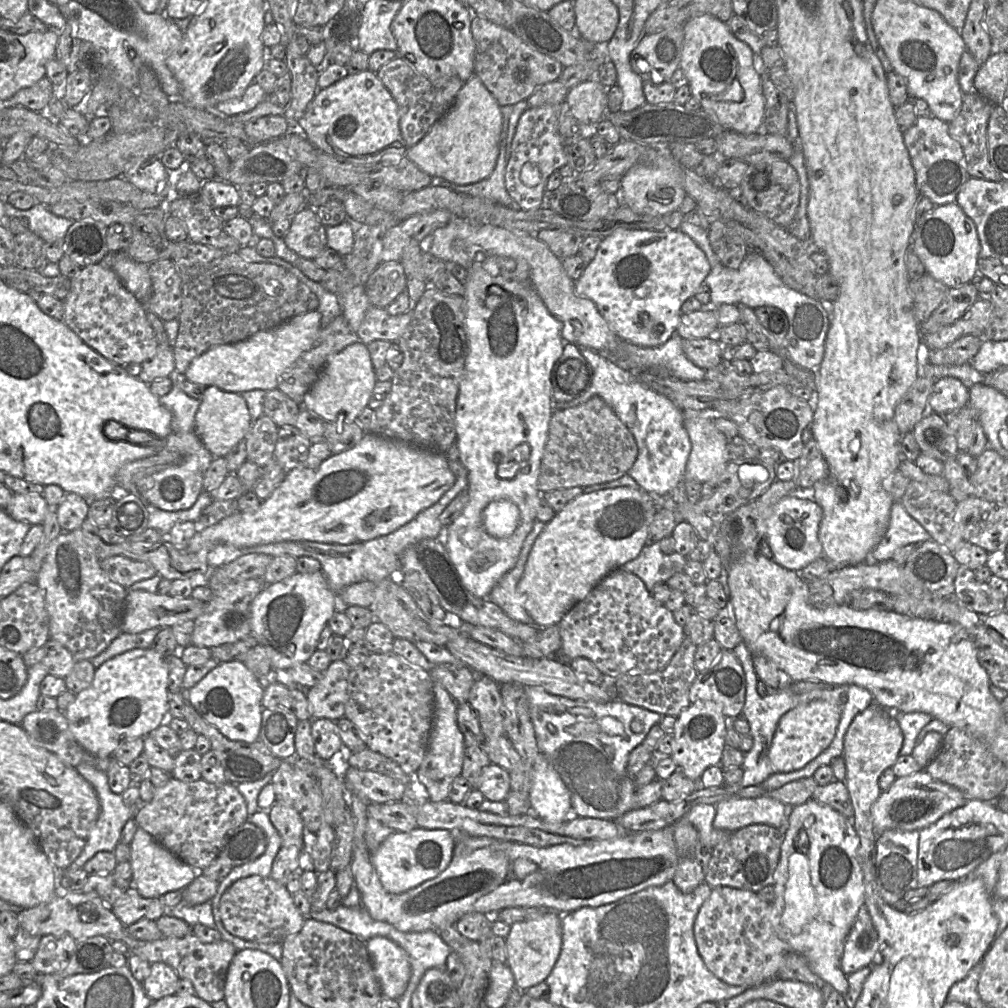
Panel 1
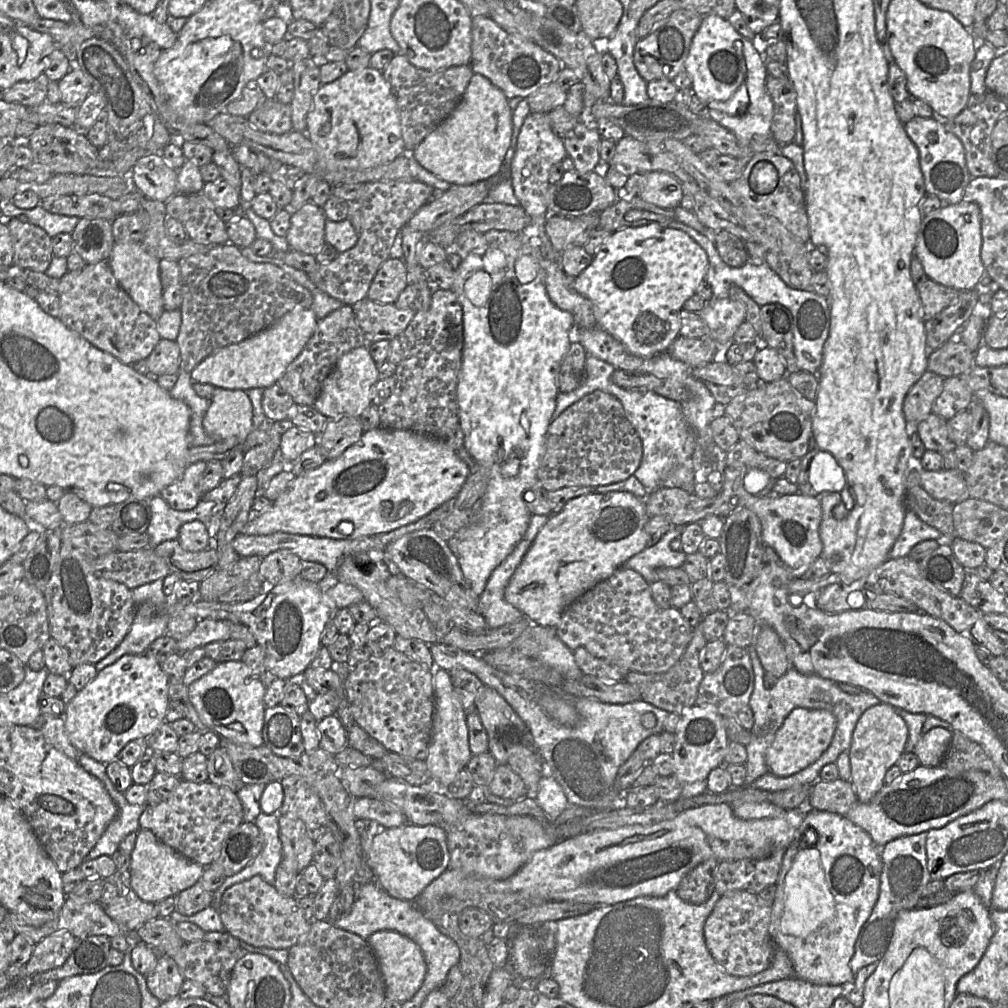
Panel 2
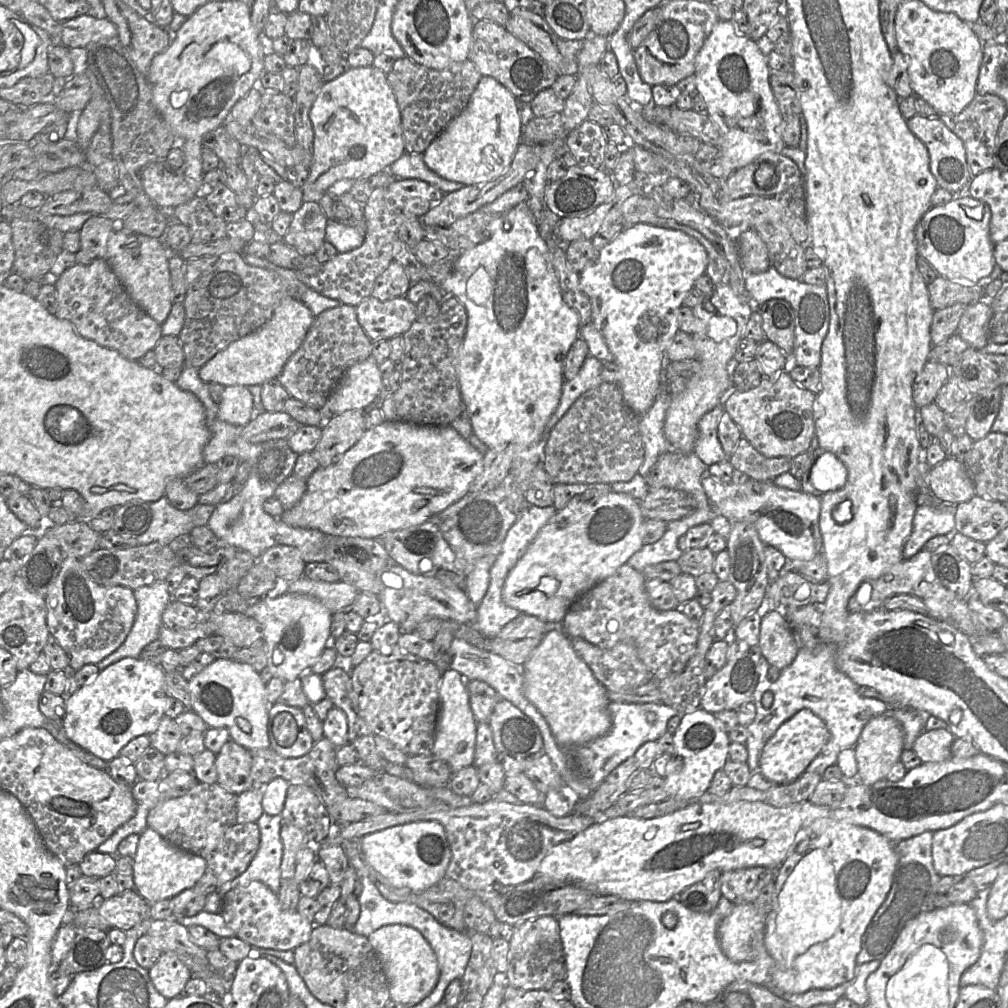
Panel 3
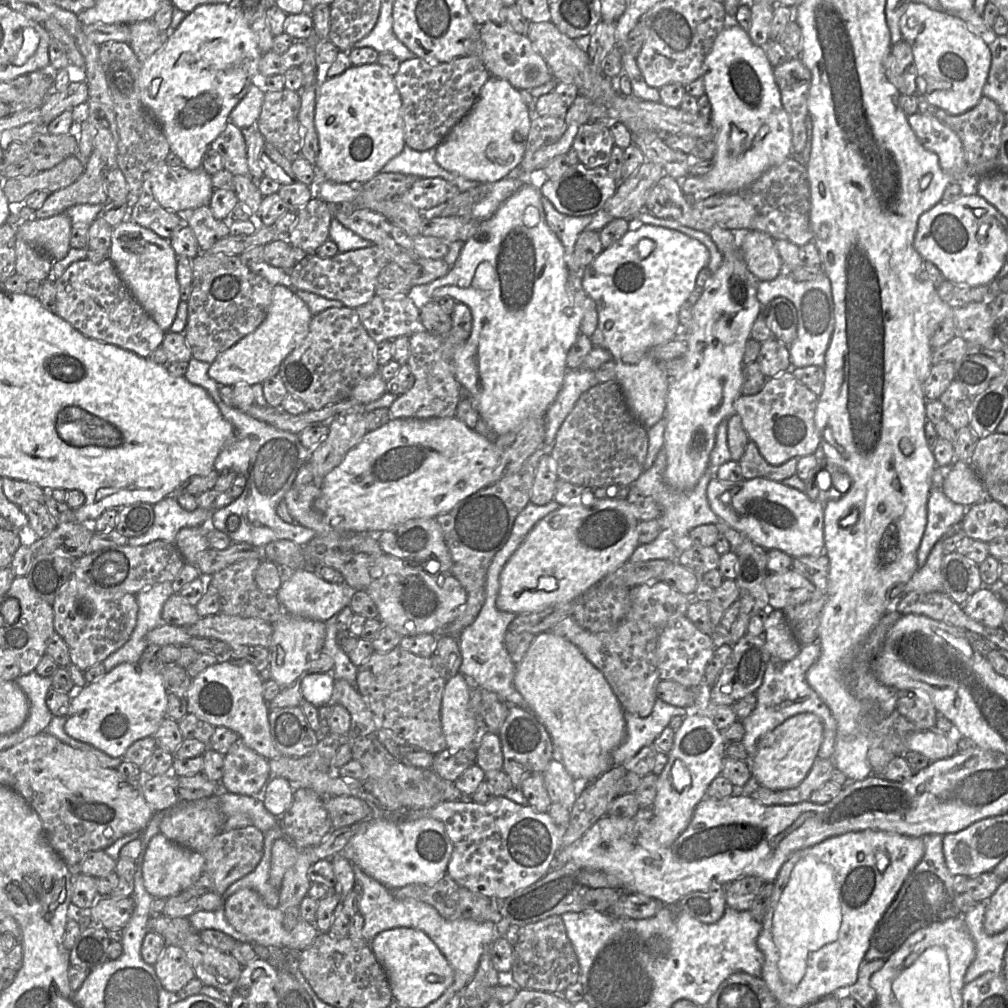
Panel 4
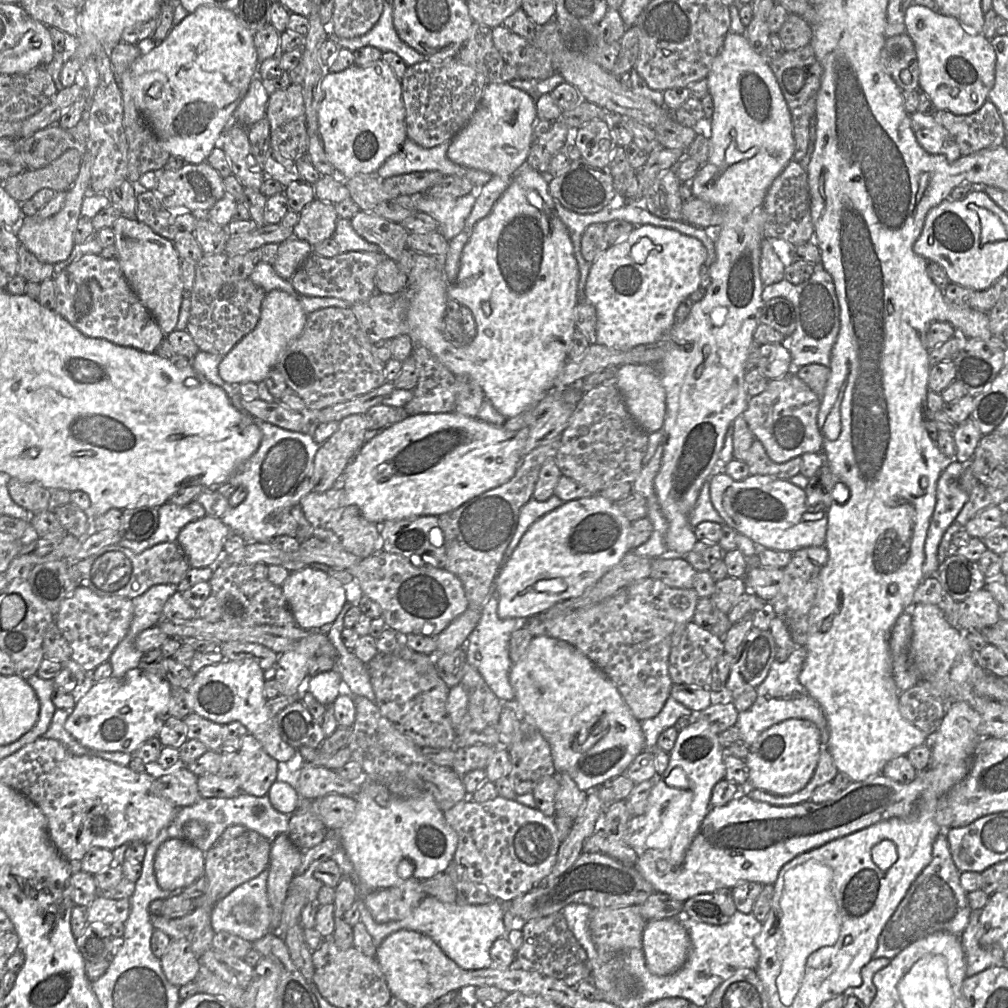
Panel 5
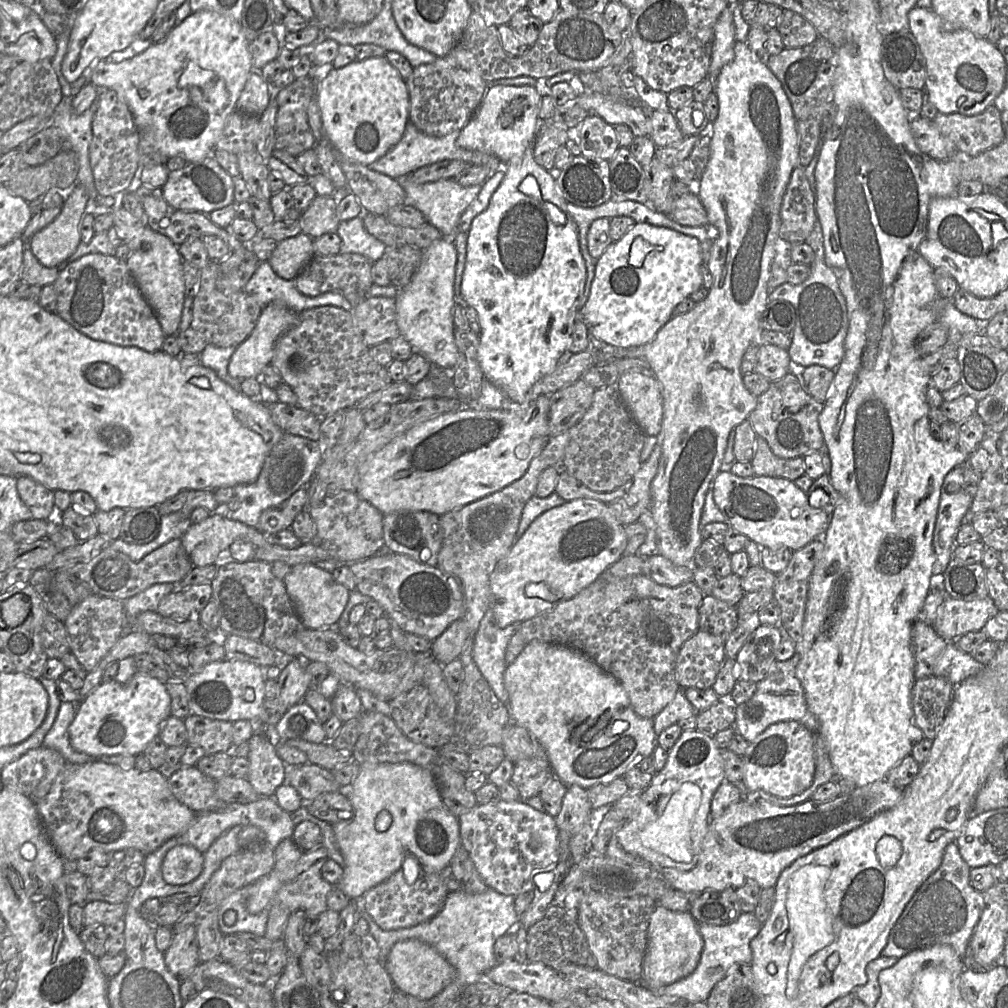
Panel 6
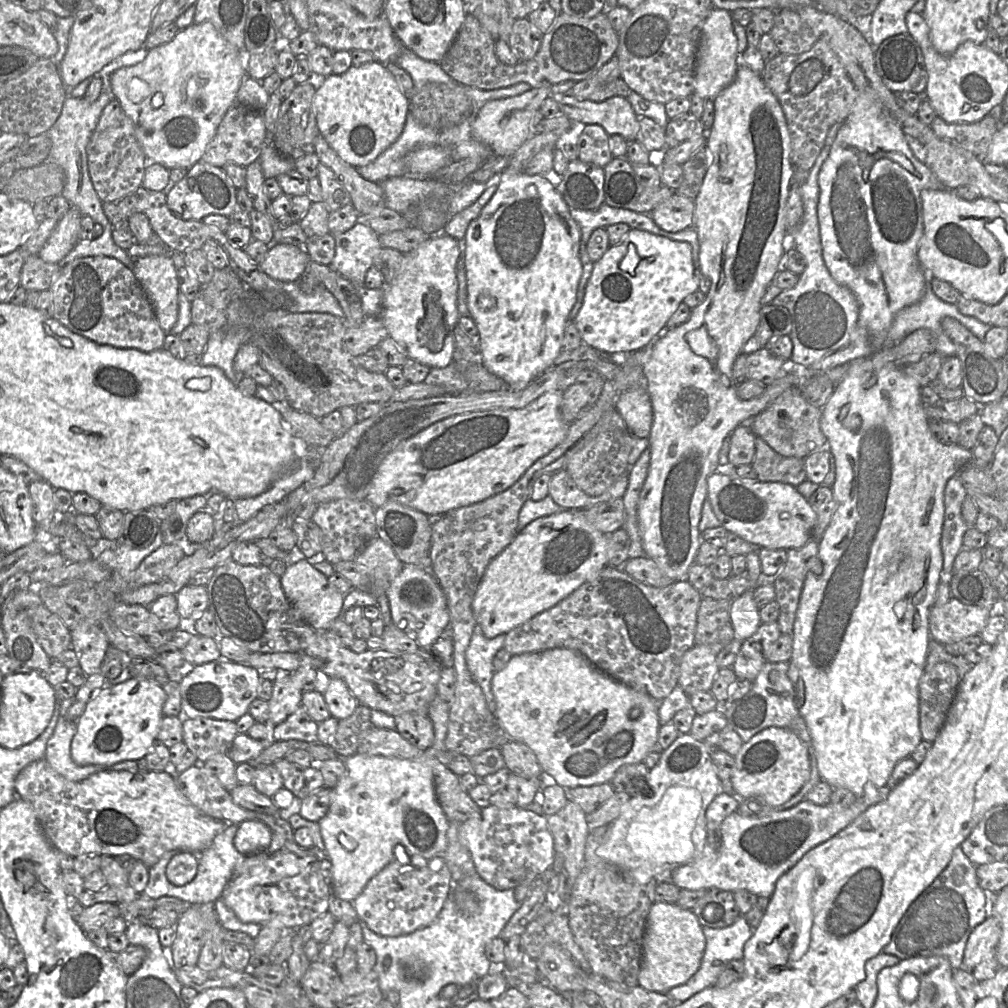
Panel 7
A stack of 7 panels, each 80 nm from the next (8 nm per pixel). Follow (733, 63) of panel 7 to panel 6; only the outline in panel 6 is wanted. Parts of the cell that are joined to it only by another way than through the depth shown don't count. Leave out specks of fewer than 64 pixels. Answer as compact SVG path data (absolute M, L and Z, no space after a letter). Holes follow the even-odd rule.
M739 3L728 4L728 7L722 11L714 27L714 41L712 45L711 60L707 75L707 77L711 80L713 84L713 92L714 92L714 83L721 69L727 64L729 64L734 58L733 47L736 40L734 35L734 26L732 22L732 9L738 4Z

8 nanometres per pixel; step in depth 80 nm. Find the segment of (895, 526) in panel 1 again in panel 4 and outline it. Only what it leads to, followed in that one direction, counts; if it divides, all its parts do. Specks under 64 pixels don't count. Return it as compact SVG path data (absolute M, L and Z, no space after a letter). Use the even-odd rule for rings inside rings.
M936 466L933 473L933 488L927 502L927 524L917 550L919 568L926 563L936 542L960 525L967 509L964 505L951 501L939 487L948 468L949 466Z

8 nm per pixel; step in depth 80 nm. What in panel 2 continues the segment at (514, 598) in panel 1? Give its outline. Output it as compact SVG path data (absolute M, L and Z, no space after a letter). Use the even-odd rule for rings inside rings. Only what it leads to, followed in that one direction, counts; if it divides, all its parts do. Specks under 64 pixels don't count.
M531 515L526 533L514 550L491 573L479 597L478 612L484 617L488 629L515 623L525 616L504 598L506 586L550 515Z

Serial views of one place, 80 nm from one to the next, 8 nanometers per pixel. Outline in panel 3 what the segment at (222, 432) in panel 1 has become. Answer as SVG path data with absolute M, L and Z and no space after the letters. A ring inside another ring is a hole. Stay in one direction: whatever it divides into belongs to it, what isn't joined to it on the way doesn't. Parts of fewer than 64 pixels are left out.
M228 386L218 403L218 418L245 427L253 418L253 396L246 386Z

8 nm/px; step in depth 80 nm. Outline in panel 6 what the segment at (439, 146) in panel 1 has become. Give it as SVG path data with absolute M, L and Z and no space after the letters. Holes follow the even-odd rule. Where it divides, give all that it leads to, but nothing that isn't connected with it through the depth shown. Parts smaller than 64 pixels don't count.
M490 84L473 116L460 130L456 146L465 150L490 153L505 164L532 146L536 136L540 95L533 86Z

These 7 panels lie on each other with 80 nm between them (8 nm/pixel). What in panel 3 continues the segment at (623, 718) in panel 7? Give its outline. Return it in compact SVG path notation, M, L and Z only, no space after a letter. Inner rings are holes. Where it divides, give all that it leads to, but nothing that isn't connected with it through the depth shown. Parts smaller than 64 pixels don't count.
M561 625L543 635L520 669L524 695L543 715L559 744L583 745L609 731L611 717L607 690L576 653Z

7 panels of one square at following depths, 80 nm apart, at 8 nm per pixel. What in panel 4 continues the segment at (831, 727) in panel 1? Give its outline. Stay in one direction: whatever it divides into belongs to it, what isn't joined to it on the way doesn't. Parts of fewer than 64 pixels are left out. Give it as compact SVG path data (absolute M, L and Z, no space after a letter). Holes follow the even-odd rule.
M804 712L792 716L765 734L750 757L752 776L760 787L774 791L797 787L810 772L823 741L823 724L814 713Z

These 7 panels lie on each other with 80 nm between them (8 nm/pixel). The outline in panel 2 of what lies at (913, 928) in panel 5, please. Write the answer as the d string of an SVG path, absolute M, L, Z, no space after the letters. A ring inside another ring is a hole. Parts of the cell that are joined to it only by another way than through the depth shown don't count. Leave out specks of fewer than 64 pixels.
M921 832L896 838L880 847L882 871L879 897L855 942L855 951L850 960L854 973L883 957L891 942L897 915L901 911L915 909L923 890L931 881L927 867L926 840L927 832Z

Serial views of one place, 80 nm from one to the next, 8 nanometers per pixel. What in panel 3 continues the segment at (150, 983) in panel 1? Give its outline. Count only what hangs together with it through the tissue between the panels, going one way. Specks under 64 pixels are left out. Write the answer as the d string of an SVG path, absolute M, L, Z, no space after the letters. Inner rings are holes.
M164 952L149 969L149 977L155 989L170 1000L180 994L192 973L174 952Z

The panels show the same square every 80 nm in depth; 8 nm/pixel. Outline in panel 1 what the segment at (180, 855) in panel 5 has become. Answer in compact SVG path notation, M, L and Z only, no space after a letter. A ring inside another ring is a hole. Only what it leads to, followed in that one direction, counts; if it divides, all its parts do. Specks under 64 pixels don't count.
M140 827L137 828L130 847L133 887L145 898L159 898L169 891L184 890L198 874L194 868L177 858Z

